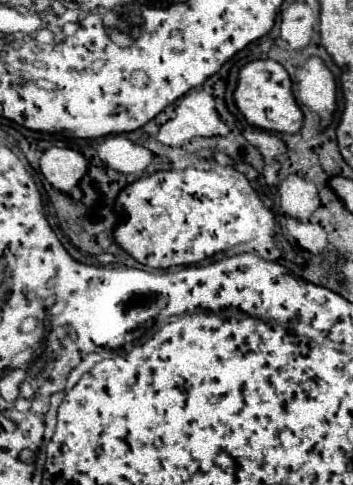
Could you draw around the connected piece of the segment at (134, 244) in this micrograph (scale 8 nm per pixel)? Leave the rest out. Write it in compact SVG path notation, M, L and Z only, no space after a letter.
M208 170L154 172L126 186L118 204L124 208L124 218L114 230L116 242L150 268L200 262L228 246L252 240L256 232L256 218L240 190L230 178Z

